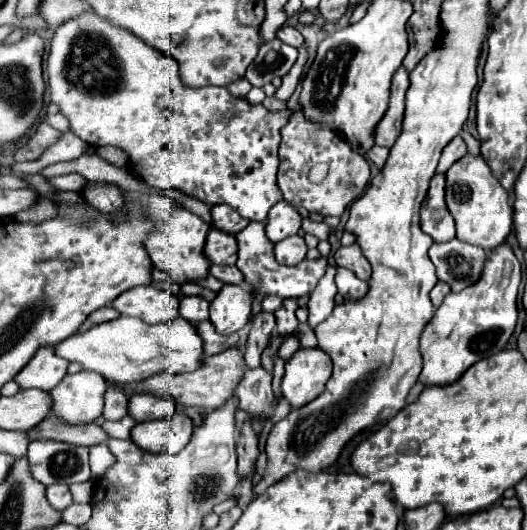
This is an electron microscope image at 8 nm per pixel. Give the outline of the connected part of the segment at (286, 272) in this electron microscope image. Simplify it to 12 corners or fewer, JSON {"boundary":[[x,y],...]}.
{"boundary":[[263,223],[235,235],[237,267],[251,289],[303,297],[325,273],[327,257],[295,267],[277,263]]}

